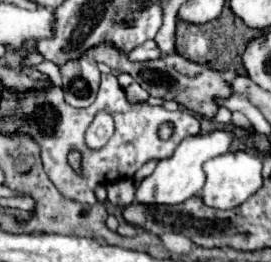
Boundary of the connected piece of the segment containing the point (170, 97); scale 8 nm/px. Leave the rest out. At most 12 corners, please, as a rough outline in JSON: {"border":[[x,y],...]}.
{"border":[[111,45],[89,59],[129,73],[151,97],[213,119],[233,95],[215,69],[173,53],[131,63]]}

